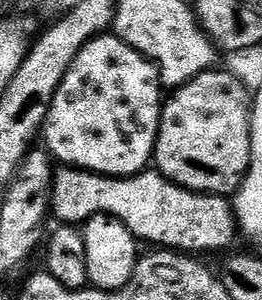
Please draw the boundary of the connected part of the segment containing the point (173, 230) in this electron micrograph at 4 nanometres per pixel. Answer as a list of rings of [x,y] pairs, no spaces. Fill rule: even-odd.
[[[62,166],[55,169],[52,175],[52,185],[50,188],[50,210],[58,217],[57,221],[62,224],[84,224],[89,218],[95,218],[98,214],[106,214],[109,218],[120,220],[130,231],[133,232],[135,239],[139,243],[151,242],[151,247],[165,248],[175,252],[189,252],[194,256],[206,256],[209,250],[226,250],[229,251],[234,241],[239,241],[240,231],[238,228],[238,219],[234,216],[234,207],[229,197],[220,194],[195,194],[192,190],[186,190],[183,186],[177,186],[176,183],[168,181],[162,174],[158,173],[157,169],[147,168],[141,174],[134,174],[130,178],[109,178],[103,174],[93,174],[87,170],[75,170],[72,166]]]

